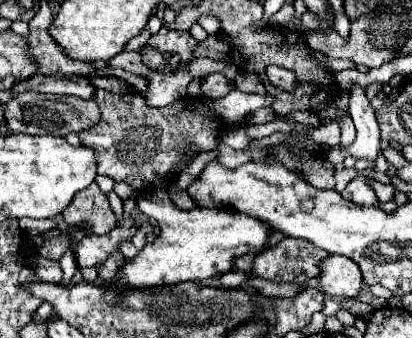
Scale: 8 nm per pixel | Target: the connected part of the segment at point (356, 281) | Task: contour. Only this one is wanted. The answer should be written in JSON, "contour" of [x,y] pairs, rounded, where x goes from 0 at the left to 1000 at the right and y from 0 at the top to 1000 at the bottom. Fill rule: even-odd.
{"contour":[[[799,754],[779,778],[779,855],[813,885],[867,885],[881,849],[881,820],[871,790],[833,760]]]}

